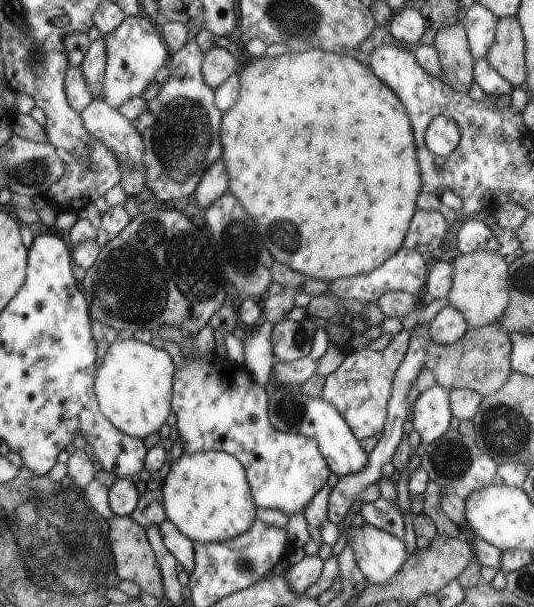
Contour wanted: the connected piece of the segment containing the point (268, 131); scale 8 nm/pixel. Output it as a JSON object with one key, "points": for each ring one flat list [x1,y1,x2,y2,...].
{"points":[[310,49,300,54,285,52,272,58,265,55,250,59,239,71,238,78,240,90,237,103,230,107,229,111,224,112,221,125,223,162,229,175,229,191,237,191,237,201,243,203,245,211,253,217,257,231,274,261,285,264,293,271,305,274,309,279,329,283,339,278,367,275,385,263,386,259,395,255,403,246,405,233,408,232,412,217,418,210,416,199,422,183,419,165,415,159,417,149,415,149,413,131,409,125,410,119,405,106,395,92,385,85,369,67,364,67,351,54,337,55,320,49]]}

